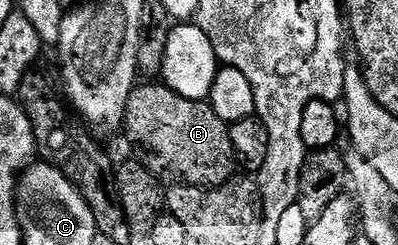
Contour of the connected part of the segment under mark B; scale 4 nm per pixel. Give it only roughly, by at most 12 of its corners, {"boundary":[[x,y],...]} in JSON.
{"boundary":[[136,84],[123,129],[160,179],[214,187],[237,169],[207,101]]}

